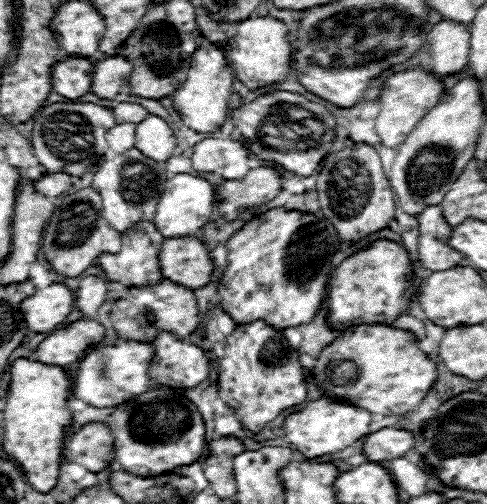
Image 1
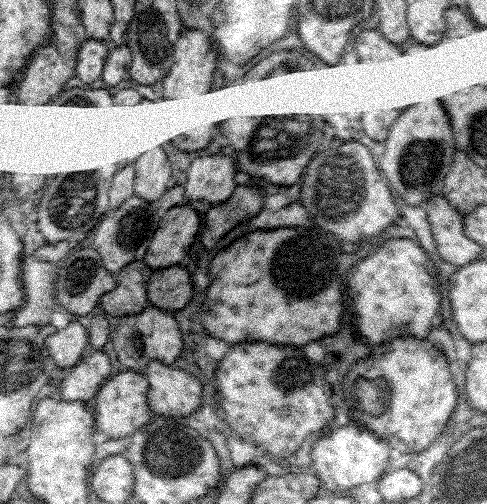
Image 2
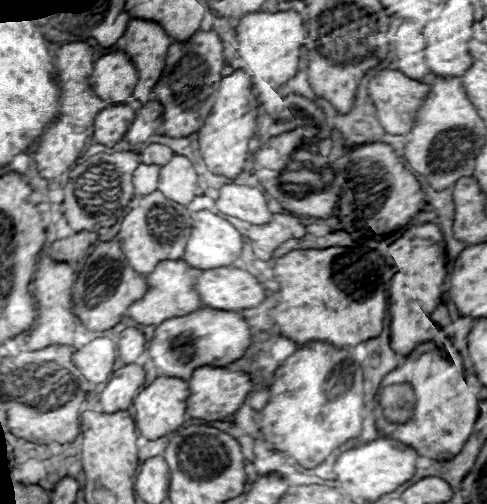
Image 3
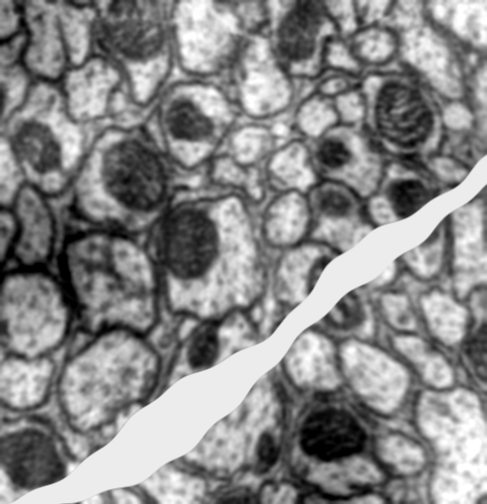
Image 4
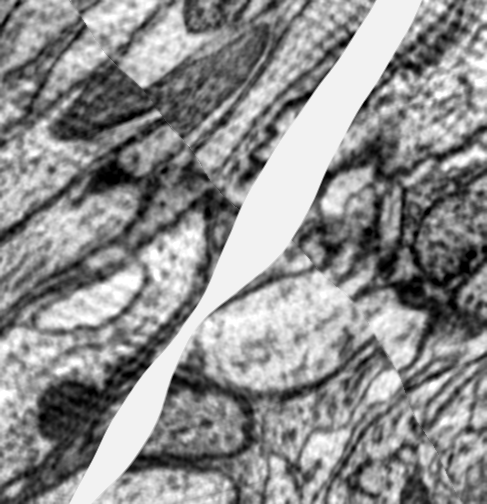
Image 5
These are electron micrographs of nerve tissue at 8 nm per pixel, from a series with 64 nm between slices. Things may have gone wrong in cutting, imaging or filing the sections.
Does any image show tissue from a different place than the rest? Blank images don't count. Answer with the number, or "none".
5

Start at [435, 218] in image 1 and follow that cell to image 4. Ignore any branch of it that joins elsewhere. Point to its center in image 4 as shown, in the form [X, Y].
[35, 223]

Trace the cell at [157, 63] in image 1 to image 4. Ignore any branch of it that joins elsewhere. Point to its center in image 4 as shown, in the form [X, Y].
[300, 33]

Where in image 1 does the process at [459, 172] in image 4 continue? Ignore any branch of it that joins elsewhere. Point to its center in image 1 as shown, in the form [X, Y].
[50, 186]

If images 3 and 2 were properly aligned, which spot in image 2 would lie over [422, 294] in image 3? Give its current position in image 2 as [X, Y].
[415, 318]

